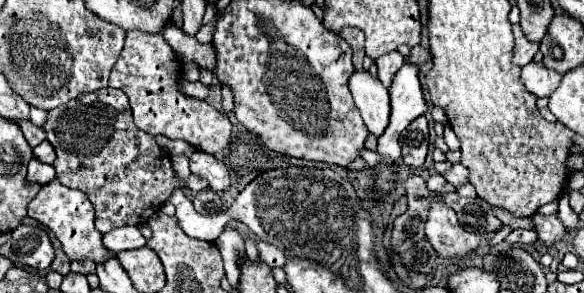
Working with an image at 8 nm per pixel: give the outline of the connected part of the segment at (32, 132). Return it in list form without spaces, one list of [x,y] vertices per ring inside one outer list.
[[[18,122],[20,124],[20,128],[22,128],[22,134],[26,136],[26,140],[28,140],[28,144],[34,148],[34,146],[38,146],[40,142],[44,142],[46,140],[46,134],[44,134],[44,130],[42,128],[38,128],[36,124],[32,124],[32,122]]]

